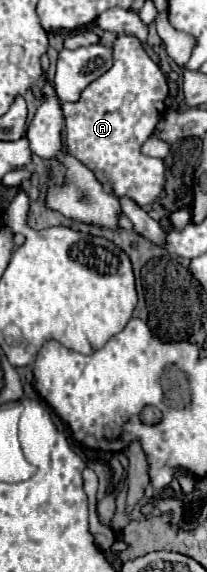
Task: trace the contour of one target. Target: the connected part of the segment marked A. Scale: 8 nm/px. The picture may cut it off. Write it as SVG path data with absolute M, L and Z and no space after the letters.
M120 35L114 43L114 65L108 73L92 81L74 103L62 103L66 133L68 133L68 149L70 153L82 161L94 175L114 191L114 195L128 195L140 207L154 203L164 185L164 161L152 159L140 153L142 143L152 135L158 119L164 113L164 97L168 95L166 77L160 67L148 57L142 43L134 35Z

